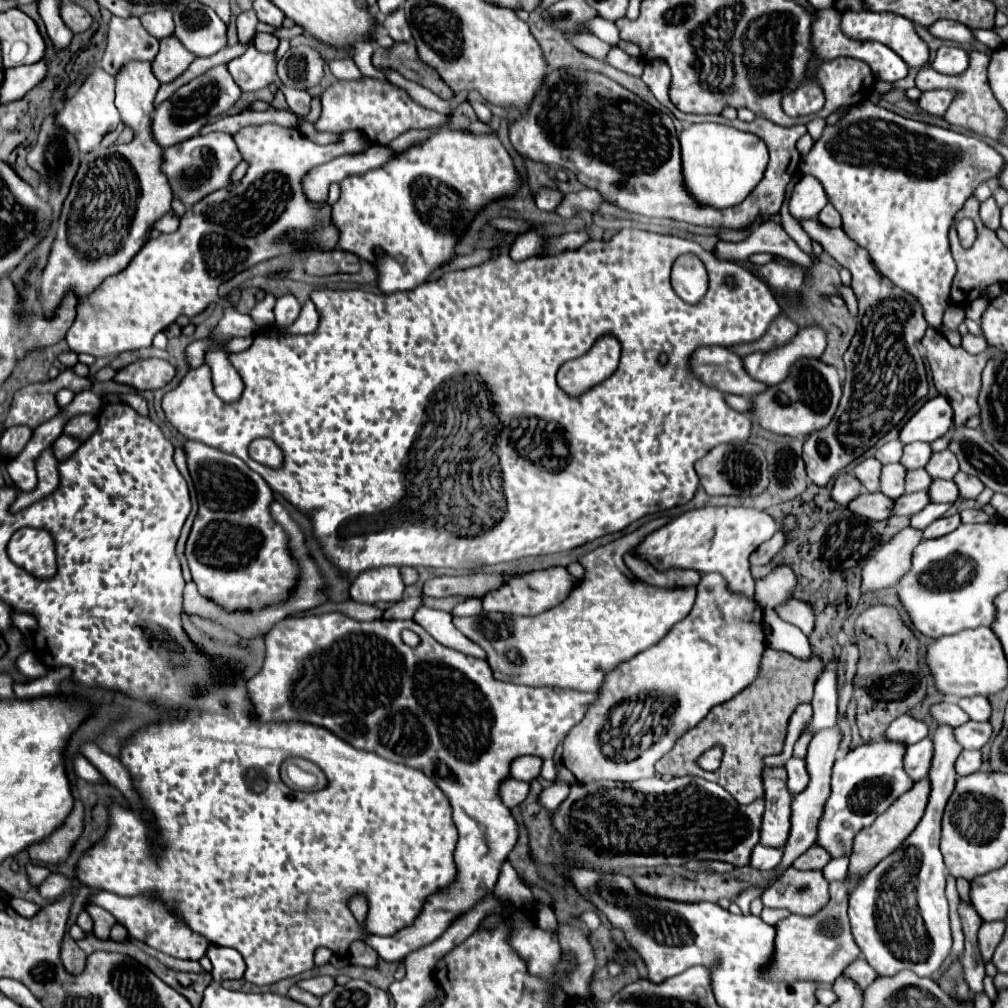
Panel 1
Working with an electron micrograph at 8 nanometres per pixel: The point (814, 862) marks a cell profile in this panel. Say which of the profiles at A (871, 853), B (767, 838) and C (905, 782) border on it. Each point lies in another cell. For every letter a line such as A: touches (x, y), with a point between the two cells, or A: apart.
A: apart
B: apart
C: touches (825, 848)

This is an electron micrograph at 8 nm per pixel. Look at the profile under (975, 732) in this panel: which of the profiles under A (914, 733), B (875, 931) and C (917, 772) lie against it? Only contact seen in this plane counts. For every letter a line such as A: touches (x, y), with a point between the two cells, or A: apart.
A: apart
B: touches (957, 739)
C: apart

